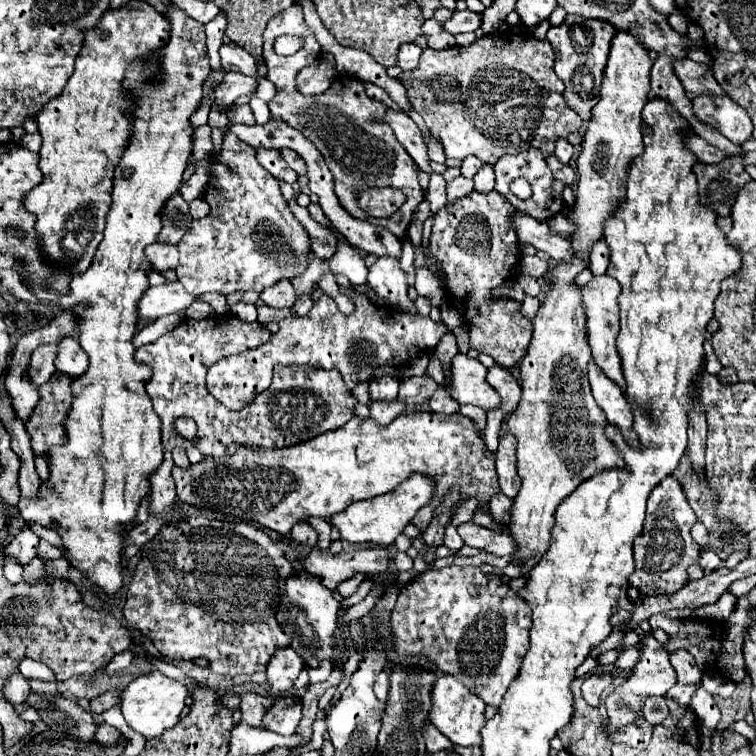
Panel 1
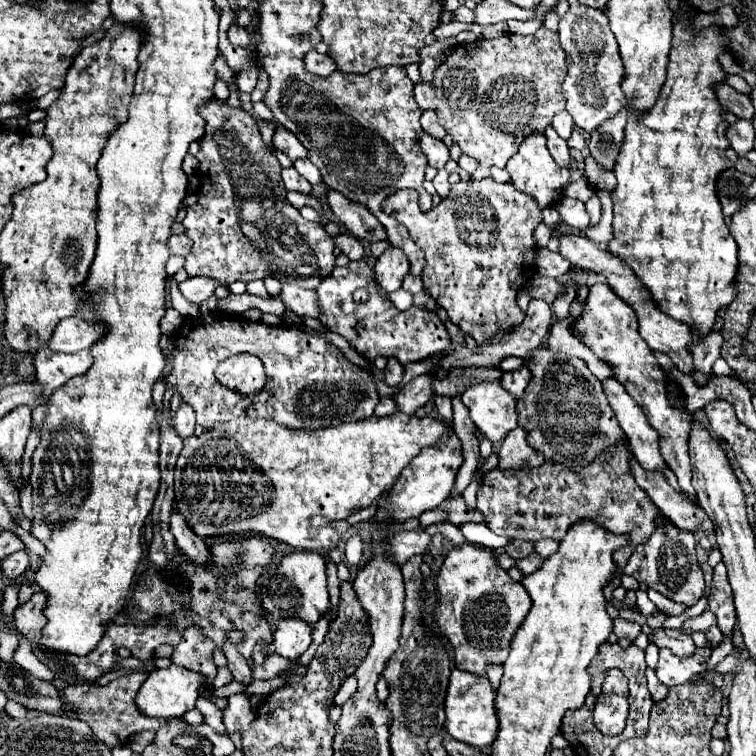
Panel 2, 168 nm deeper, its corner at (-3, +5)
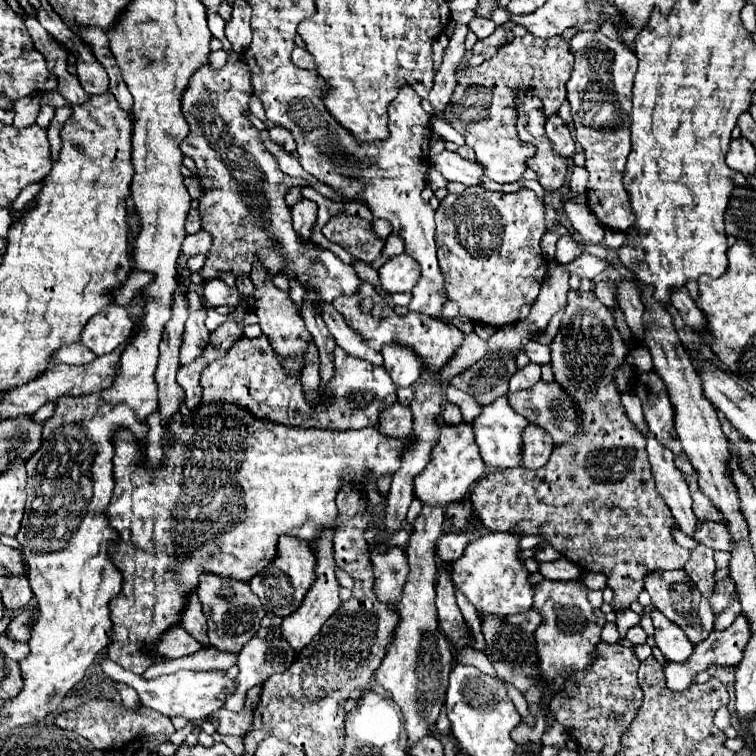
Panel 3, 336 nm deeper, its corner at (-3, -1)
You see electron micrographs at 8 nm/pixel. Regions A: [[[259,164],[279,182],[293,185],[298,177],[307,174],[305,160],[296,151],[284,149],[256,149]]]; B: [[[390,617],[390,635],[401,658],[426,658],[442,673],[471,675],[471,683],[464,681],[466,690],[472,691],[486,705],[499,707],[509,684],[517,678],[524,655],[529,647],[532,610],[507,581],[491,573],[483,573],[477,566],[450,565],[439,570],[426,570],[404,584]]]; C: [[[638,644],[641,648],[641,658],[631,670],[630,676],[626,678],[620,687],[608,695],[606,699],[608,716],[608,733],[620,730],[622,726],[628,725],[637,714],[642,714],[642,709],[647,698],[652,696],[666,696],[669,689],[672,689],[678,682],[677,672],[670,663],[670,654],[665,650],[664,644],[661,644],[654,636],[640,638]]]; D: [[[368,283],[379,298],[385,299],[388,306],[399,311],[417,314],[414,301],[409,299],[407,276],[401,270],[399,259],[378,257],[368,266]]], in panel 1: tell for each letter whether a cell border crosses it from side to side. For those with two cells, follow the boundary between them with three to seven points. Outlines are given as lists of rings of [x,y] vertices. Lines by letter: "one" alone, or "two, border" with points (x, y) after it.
A: two, border (280, 150), (282, 158), (299, 176)
B: one
C: one
D: one

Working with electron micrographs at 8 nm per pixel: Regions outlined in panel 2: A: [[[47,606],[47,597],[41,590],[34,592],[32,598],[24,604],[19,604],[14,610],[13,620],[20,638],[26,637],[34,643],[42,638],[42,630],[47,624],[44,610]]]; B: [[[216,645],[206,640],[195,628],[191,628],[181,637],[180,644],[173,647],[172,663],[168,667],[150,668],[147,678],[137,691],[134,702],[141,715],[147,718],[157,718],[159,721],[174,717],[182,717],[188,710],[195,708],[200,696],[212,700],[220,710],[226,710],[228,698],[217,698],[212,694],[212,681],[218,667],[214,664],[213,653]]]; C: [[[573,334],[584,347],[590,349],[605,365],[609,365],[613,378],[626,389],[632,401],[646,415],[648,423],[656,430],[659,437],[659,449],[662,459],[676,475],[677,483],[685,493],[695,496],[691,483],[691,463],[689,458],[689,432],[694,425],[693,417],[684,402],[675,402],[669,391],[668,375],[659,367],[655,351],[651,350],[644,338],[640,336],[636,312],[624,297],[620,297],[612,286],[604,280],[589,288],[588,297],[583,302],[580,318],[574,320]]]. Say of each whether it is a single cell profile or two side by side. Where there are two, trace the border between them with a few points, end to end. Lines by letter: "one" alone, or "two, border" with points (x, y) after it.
A: one
B: two, border (172, 663), (182, 665), (200, 674), (203, 681), (198, 691), (199, 695)
C: one

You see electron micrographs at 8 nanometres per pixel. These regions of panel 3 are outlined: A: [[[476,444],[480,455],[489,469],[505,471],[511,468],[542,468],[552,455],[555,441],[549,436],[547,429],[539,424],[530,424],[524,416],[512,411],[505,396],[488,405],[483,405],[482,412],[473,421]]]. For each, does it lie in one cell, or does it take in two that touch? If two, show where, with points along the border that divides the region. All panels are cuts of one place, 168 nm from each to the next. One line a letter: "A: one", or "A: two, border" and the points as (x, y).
A: two, border (530, 424), (522, 432), (520, 452), (522, 466)

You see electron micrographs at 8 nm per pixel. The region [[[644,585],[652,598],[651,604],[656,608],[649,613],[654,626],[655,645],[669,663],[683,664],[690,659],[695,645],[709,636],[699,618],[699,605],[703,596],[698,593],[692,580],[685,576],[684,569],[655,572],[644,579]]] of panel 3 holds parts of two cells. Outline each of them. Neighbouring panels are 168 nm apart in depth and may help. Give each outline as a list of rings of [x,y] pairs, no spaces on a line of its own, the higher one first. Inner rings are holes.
[[[684,569],[675,571],[655,572],[644,579],[645,590],[652,598],[653,606],[678,625],[686,634],[692,645],[697,645],[701,640],[709,636],[709,632],[702,626],[699,618],[699,605],[702,595],[698,593],[696,585],[685,576]]]
[[[659,609],[649,613],[654,626],[654,640],[669,663],[683,664],[690,659],[695,645],[692,645],[686,634],[678,625],[668,620]]]

